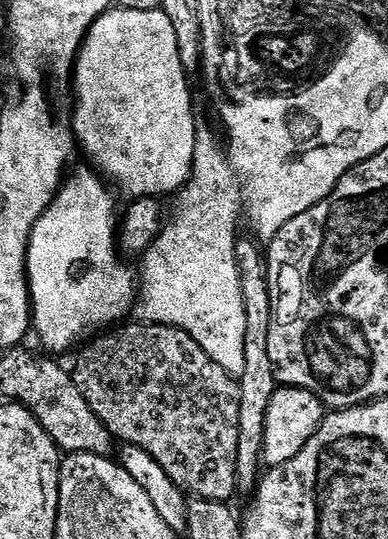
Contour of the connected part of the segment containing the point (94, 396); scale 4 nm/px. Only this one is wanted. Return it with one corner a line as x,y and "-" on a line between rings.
124,323
108,331
111,332
108,336
96,335
82,349
84,352
80,354
75,368
73,367
73,375
77,382
77,390
81,390
81,398
89,402
93,414
97,414
101,422
105,422
105,426
116,441
124,440
122,442
124,445
145,450
145,454
153,454
153,458
157,458
157,462
165,469
165,474
169,474
169,478
173,478
173,482
177,482
179,489
186,492
188,497
220,502
230,501
230,496
236,495
237,492
237,434
241,422
241,394
238,379
229,375
225,370
221,370
221,366
217,366
217,362
213,362
213,358
209,358
209,354
205,354
205,350
201,350
201,346
197,346
197,342
189,338
189,334
185,334
185,330
164,324
131,323

